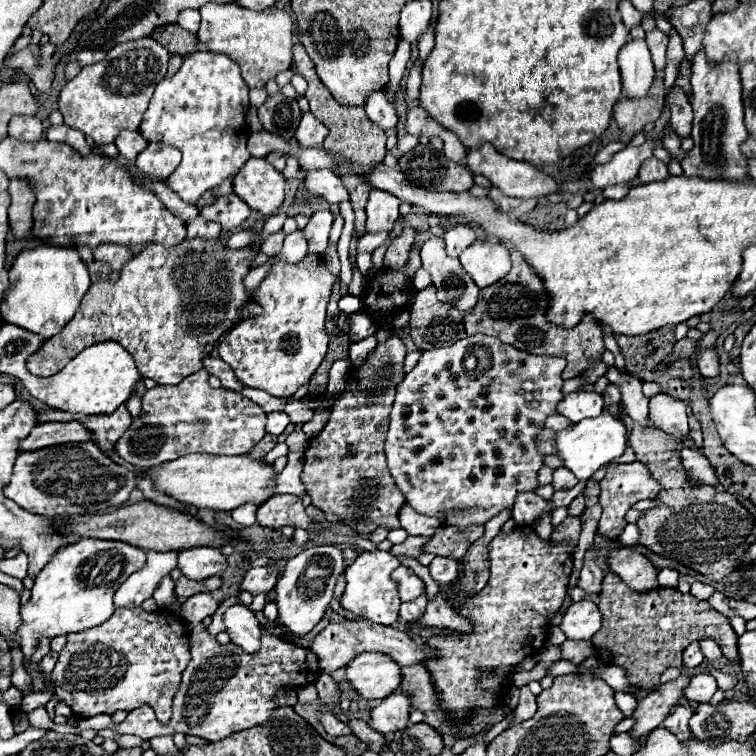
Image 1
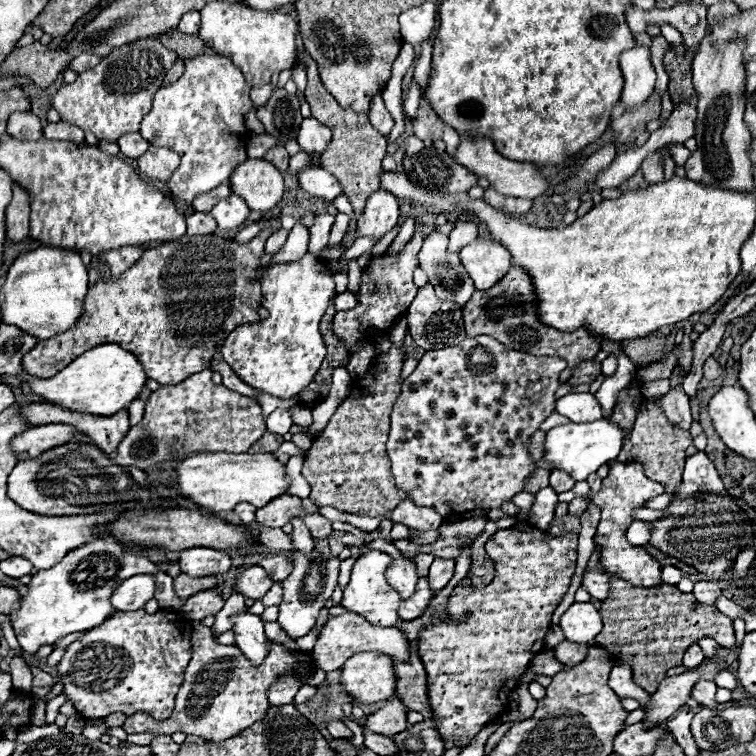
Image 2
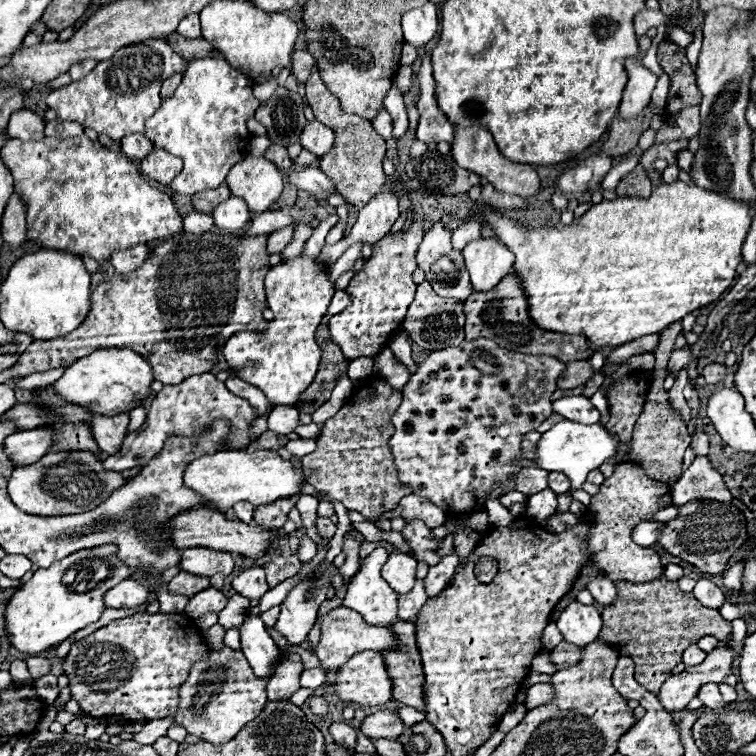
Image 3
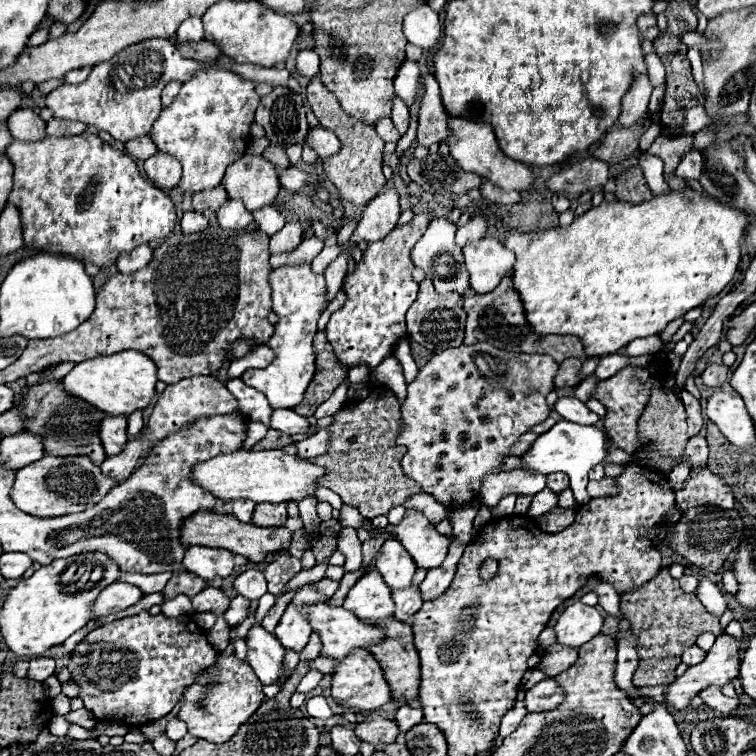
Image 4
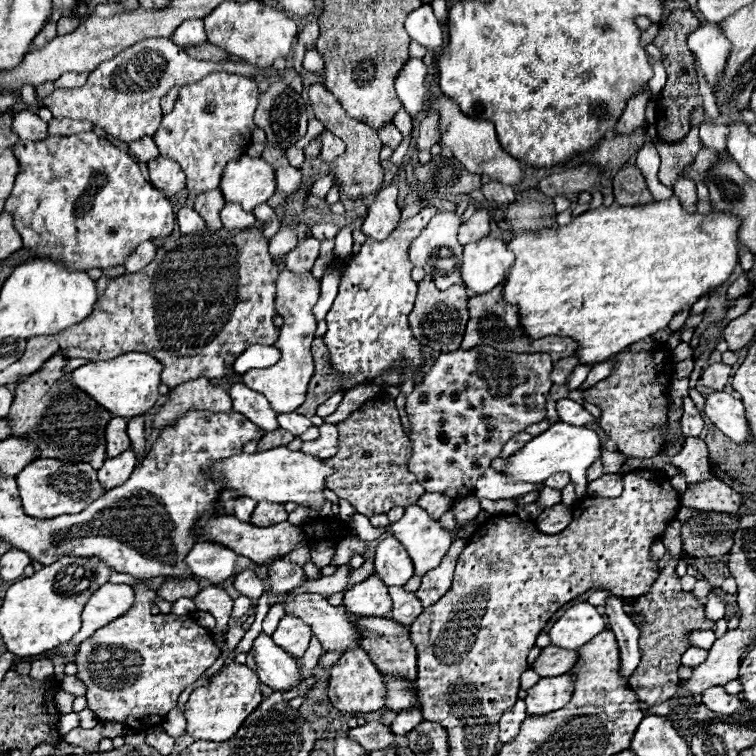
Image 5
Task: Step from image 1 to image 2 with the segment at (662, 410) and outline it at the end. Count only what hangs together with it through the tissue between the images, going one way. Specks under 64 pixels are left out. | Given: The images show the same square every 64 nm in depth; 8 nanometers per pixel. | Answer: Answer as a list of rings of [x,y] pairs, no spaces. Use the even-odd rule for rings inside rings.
[[[670,388],[670,392],[662,400],[658,400],[658,404],[666,412],[668,420],[674,422],[676,426],[688,430],[690,424],[694,422],[690,412],[690,400],[682,388]]]

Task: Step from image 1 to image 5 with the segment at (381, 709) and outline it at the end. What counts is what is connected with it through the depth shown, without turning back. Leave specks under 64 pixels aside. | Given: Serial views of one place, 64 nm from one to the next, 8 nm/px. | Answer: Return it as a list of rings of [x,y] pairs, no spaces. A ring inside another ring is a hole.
[[[366,722],[364,726],[348,730],[348,738],[364,746],[368,752],[382,750],[390,744],[394,744],[394,734],[390,726],[384,726],[380,722]]]

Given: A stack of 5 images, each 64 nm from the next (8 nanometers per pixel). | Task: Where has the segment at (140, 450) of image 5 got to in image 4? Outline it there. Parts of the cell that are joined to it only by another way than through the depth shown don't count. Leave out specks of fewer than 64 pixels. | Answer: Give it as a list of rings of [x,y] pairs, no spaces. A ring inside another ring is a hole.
[[[142,412],[130,414],[130,416],[128,416],[128,438],[138,438],[142,426],[144,426],[144,422],[142,422]]]

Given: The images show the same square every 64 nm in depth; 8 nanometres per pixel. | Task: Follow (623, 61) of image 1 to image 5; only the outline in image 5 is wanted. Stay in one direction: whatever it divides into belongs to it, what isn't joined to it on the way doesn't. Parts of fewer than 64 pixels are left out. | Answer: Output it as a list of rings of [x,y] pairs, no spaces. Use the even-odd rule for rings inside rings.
[[[644,90],[644,92],[630,98],[630,102],[626,104],[624,114],[620,116],[620,120],[616,124],[616,134],[630,134],[636,128],[644,126],[644,122],[646,122],[644,108],[646,108],[648,98],[650,98],[650,90]]]

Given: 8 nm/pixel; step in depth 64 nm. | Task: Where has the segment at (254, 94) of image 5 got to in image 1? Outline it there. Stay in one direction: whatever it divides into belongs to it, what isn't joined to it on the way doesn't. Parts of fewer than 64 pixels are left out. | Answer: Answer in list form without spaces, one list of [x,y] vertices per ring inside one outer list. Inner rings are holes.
[[[194,52],[184,58],[182,68],[178,70],[178,74],[174,78],[164,78],[162,82],[158,82],[138,132],[150,142],[162,142],[162,144],[174,146],[182,152],[182,162],[172,172],[172,176],[166,178],[166,184],[184,202],[196,204],[200,194],[218,186],[222,180],[234,176],[244,166],[244,162],[250,160],[250,154],[246,150],[248,130],[246,130],[246,122],[244,122],[248,108],[250,108],[248,86],[242,80],[240,66],[236,62],[232,62],[226,54]]]

